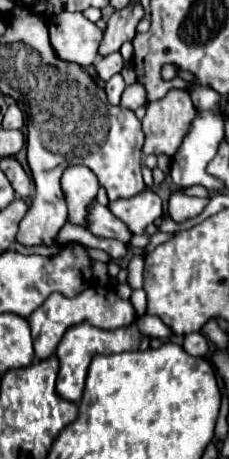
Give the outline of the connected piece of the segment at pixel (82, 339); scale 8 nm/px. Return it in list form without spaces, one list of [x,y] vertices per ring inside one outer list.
[[[87,321],[73,325],[71,329],[67,329],[67,333],[63,335],[61,343],[57,345],[57,357],[61,363],[59,369],[59,377],[57,377],[57,393],[67,399],[77,403],[83,395],[83,387],[85,387],[85,377],[87,377],[87,367],[91,363],[91,359],[99,353],[123,353],[123,351],[137,351],[139,343],[141,343],[143,335],[137,327],[137,323],[113,329],[113,331],[105,331],[105,329],[97,329],[93,325],[89,325]]]

